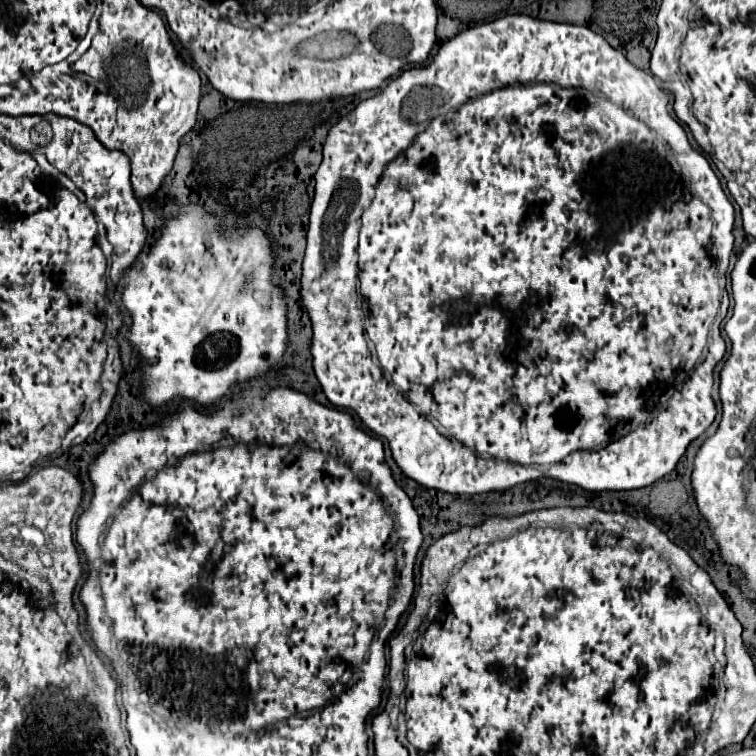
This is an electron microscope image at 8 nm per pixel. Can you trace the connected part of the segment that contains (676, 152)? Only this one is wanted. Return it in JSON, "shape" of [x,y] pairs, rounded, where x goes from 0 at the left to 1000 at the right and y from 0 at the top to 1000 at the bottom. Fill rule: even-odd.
{"shape":[[[668,20],[649,30],[610,41],[599,52],[583,57],[567,86],[533,94],[499,126],[478,134],[435,171],[427,194],[427,216],[417,229],[417,261],[411,269],[411,295],[398,366],[398,393],[414,427],[414,488],[427,520],[440,536],[464,541],[488,570],[515,583],[520,607],[536,631],[552,636],[562,647],[597,655],[668,649],[684,639],[716,631],[758,639],[776,649],[845,647],[861,642],[861,636],[869,636],[877,628],[885,628],[909,589],[930,575],[930,570],[943,560],[948,544],[940,528],[940,512],[943,488],[960,466],[952,431],[966,402],[960,361],[970,335],[972,276],[938,213],[914,193],[906,171],[885,152],[882,139],[885,126],[872,107],[861,97],[832,83],[821,67],[811,65],[779,36],[718,28],[700,20]],[[560,155],[575,157],[570,157],[567,168],[554,176],[554,157],[560,168]],[[483,446],[493,451],[499,472],[485,462],[488,456]]]}

